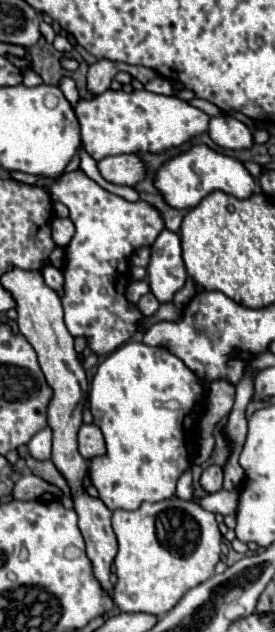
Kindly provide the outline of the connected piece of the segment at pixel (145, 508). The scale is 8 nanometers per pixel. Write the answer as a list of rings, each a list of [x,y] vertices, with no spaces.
[[[177,496],[155,502],[143,504],[141,508],[129,510],[115,510],[113,512],[113,530],[117,534],[119,552],[115,556],[115,602],[121,612],[149,612],[155,616],[165,616],[187,590],[205,582],[213,576],[215,564],[221,558],[221,532],[213,512],[207,512],[197,502],[187,502]]]

